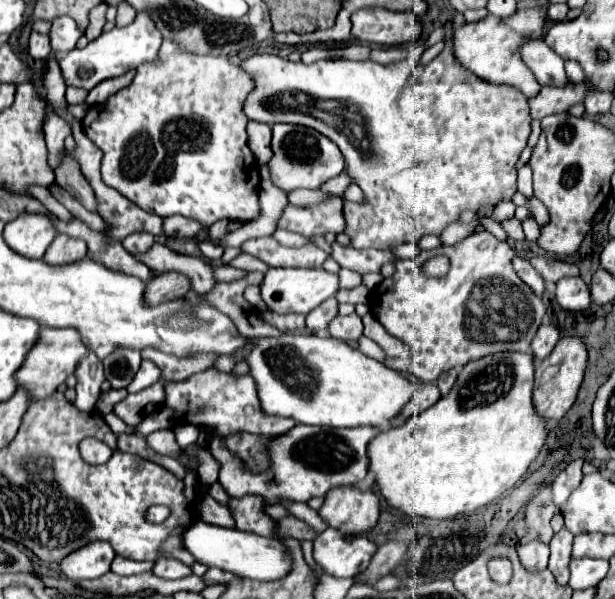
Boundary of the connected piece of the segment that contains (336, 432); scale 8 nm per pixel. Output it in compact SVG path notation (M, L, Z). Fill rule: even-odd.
M296 424L288 434L282 434L278 440L274 440L270 444L270 460L272 466L262 472L262 474L252 474L248 470L244 470L240 458L236 458L234 454L230 454L228 450L224 450L220 446L220 438L214 438L210 442L210 450L214 454L214 458L222 464L220 470L220 484L224 486L224 490L230 496L246 496L246 494L254 494L254 496L262 496L266 506L274 506L280 504L282 500L288 502L308 502L310 498L318 496L324 498L332 488L336 486L356 486L360 480L364 480L366 476L366 446L368 442L378 434L378 428L372 426L356 426L356 428L330 428L330 426L306 426L306 424Z

